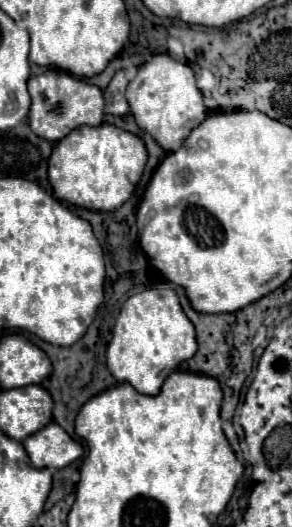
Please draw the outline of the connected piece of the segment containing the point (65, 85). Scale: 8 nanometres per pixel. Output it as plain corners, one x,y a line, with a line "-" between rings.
48,70
40,76
30,76
28,92
32,96
30,106
30,128
44,140
58,142
78,126
98,126
104,118
104,96
94,84
86,84
62,70

